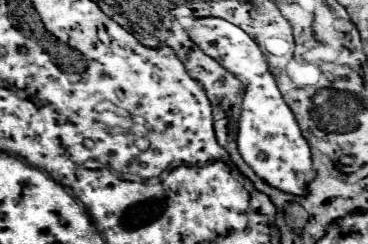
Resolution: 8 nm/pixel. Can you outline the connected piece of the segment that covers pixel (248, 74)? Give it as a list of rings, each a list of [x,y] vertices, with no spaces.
[[[196,18],[188,34],[192,42],[196,42],[208,56],[218,60],[246,86],[238,124],[238,150],[244,162],[270,186],[292,196],[308,194],[308,184],[316,178],[312,152],[290,106],[276,86],[276,80],[258,44],[244,30],[222,18]]]

